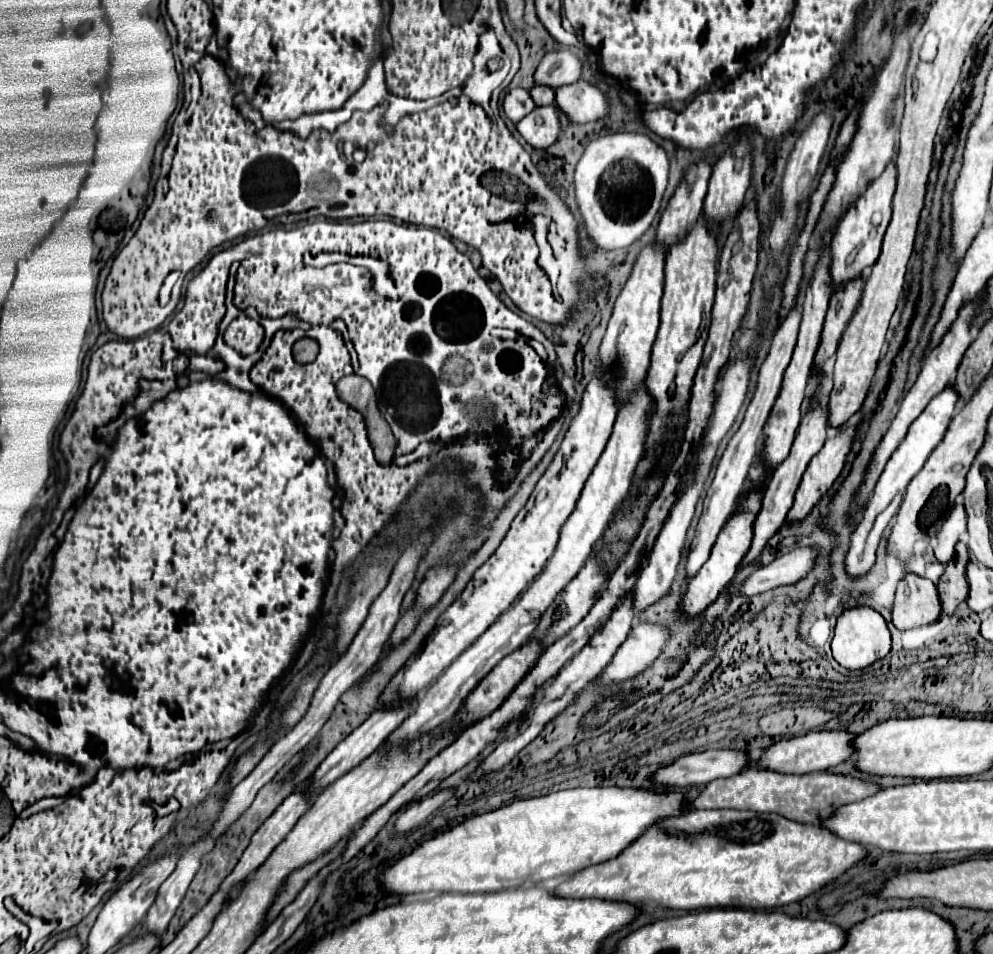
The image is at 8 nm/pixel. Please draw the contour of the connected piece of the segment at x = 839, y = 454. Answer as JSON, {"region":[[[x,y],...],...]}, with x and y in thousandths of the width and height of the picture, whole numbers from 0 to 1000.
{"region":[[[855,445],[831,462],[829,471],[825,473],[825,477],[821,477],[821,481],[815,485],[809,498],[809,504],[805,508],[805,515],[801,517],[801,527],[793,540],[793,546],[811,544],[815,536],[823,529],[823,525],[839,508],[839,504],[845,500],[851,487],[851,479],[857,471],[861,450],[863,450],[861,445]]]}

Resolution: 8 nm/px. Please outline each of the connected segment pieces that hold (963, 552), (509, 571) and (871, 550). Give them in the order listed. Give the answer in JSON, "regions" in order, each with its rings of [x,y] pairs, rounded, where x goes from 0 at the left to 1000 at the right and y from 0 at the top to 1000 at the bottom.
{"regions":[[[[966,567],[962,571],[962,582],[954,590],[954,596],[944,613],[946,626],[950,632],[950,645],[958,645],[964,638],[964,634],[974,628],[974,622],[976,622],[974,603],[972,603],[974,590],[976,590],[976,575],[970,567]]],[[[599,395],[587,412],[585,431],[577,439],[573,452],[569,454],[565,471],[561,473],[555,490],[543,502],[531,529],[517,544],[515,555],[509,561],[507,569],[490,586],[490,590],[478,599],[476,607],[470,611],[462,628],[442,647],[424,684],[418,684],[416,691],[410,693],[406,701],[402,701],[402,705],[394,712],[394,716],[390,718],[388,726],[382,733],[384,739],[386,733],[394,729],[396,722],[404,722],[406,729],[420,729],[424,722],[432,720],[446,705],[446,701],[454,697],[454,691],[458,691],[458,687],[462,687],[462,682],[466,682],[470,674],[476,674],[486,661],[490,661],[490,657],[498,653],[498,649],[511,636],[515,636],[515,632],[519,632],[519,628],[529,619],[529,615],[547,599],[547,594],[551,592],[553,584],[561,573],[565,552],[577,538],[583,519],[587,515],[587,508],[611,466],[611,460],[619,443],[619,435],[621,435],[619,408],[609,406],[605,397]]],[[[958,404],[954,406],[954,410],[946,412],[944,418],[938,418],[938,422],[930,431],[930,435],[925,435],[925,439],[921,439],[921,443],[917,443],[917,452],[909,460],[909,464],[903,469],[901,477],[893,483],[893,490],[889,492],[889,498],[885,500],[885,506],[881,508],[879,521],[875,523],[871,536],[869,536],[867,546],[863,548],[861,557],[857,559],[857,573],[855,573],[853,582],[851,582],[851,599],[857,605],[867,605],[867,603],[871,603],[879,594],[879,590],[881,590],[881,578],[885,573],[885,567],[889,565],[893,548],[897,546],[897,542],[905,534],[915,504],[930,492],[930,487],[936,481],[938,473],[950,460],[950,456],[952,456],[952,452],[956,448],[956,441],[960,437],[960,431],[964,427],[964,420],[966,420],[966,416],[960,412]]]]}

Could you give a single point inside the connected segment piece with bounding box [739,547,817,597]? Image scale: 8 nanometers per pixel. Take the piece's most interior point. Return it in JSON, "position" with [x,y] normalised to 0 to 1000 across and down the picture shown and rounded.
{"position":[795,595]}

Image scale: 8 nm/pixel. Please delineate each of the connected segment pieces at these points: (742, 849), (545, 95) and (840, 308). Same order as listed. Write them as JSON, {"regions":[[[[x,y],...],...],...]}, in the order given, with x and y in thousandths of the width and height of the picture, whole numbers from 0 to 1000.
{"regions":[[[[716,848],[696,850],[668,856],[658,863],[646,877],[641,877],[619,900],[581,913],[575,921],[561,928],[563,940],[603,940],[629,947],[660,944],[674,953],[716,953],[716,951],[746,951],[746,953],[774,953],[787,951],[813,940],[839,923],[863,903],[873,896],[869,886],[849,882],[825,865],[809,865],[789,858],[780,852]]],[[[539,89],[535,95],[535,104],[545,112],[545,110],[557,110],[559,108],[559,95],[555,91]]],[[[857,297],[849,301],[845,309],[837,311],[833,334],[829,341],[829,355],[821,381],[831,381],[841,370],[845,351],[849,351],[849,343],[853,343],[853,334],[857,334],[857,326],[861,324],[861,318],[865,318],[865,305],[869,305],[869,297]]]]}

